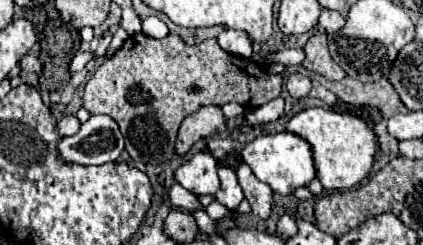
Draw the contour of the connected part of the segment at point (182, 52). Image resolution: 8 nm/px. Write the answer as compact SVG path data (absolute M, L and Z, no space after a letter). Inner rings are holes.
M143 33L129 35L123 47L109 59L103 61L103 65L93 73L93 77L87 81L83 89L83 107L91 115L107 113L113 115L117 125L121 127L121 133L125 137L125 149L131 155L133 161L141 163L163 163L169 161L175 153L175 141L181 121L195 113L203 105L225 105L225 103L239 103L243 107L259 107L263 103L269 103L271 99L281 95L283 85L283 73L271 75L265 65L255 63L253 59L243 59L231 53L225 53L217 39L207 39L201 43L185 43L179 35L167 35L165 39L151 39Z

